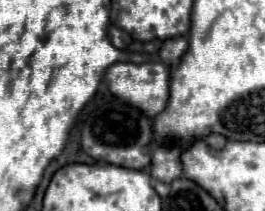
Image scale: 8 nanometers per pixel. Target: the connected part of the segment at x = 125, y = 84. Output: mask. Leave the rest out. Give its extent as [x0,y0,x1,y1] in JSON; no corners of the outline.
[106,63,170,117]

